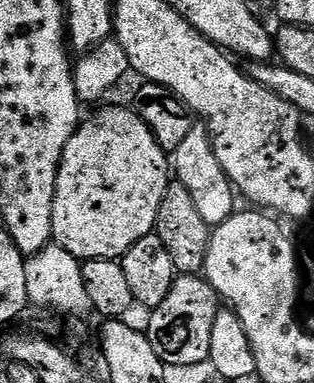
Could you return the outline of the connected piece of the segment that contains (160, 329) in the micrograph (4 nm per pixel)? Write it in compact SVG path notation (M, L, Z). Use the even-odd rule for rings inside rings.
M198 274L179 275L172 290L168 290L168 298L164 298L160 306L152 309L151 322L145 331L148 342L152 342L152 350L156 350L156 354L165 364L193 366L209 360L212 322L216 322L218 311L218 294L207 280Z

